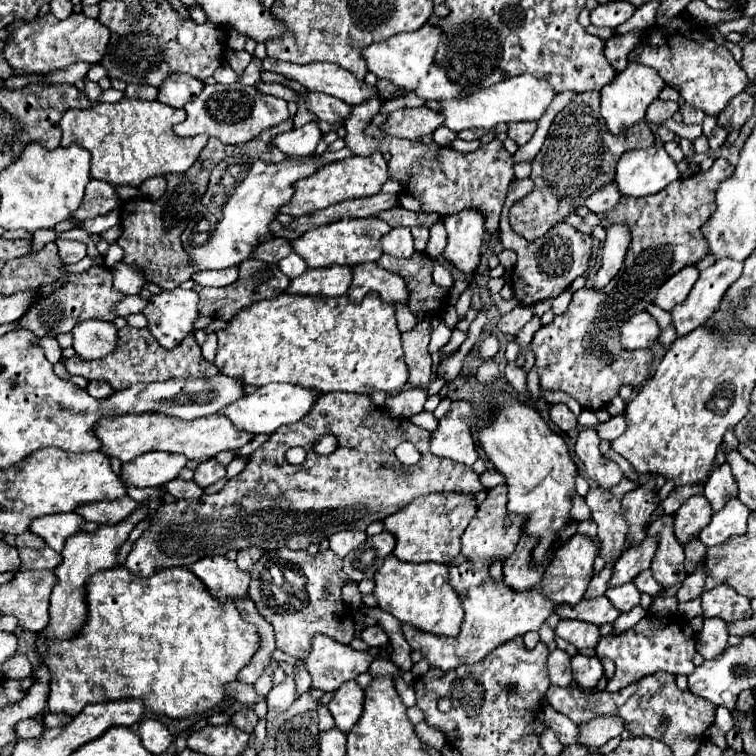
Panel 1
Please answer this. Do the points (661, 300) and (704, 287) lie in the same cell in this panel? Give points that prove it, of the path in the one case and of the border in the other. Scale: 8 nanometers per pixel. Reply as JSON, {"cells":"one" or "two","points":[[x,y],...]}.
{"cells":"two","points":[[670,312],[675,306],[678,306],[687,299],[697,278],[699,278],[700,271]]}

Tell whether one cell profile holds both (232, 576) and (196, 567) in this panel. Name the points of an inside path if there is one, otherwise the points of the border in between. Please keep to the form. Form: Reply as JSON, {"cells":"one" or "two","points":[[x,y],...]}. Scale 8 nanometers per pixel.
{"cells":"one","points":[[224,573]]}

